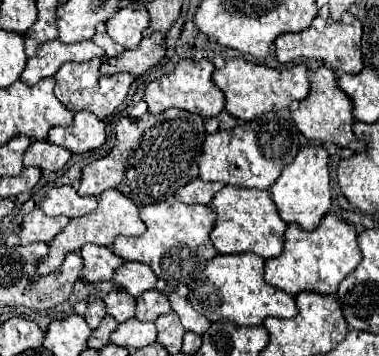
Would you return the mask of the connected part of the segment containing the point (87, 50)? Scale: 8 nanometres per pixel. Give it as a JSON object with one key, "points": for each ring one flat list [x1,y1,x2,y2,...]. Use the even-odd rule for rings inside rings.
{"points":[[59,39,43,43,33,57,29,57,21,81,27,85,35,85,45,77,53,77,57,69,67,61,89,61,93,57,105,57,105,51,97,47,93,41,79,43,63,43]]}

